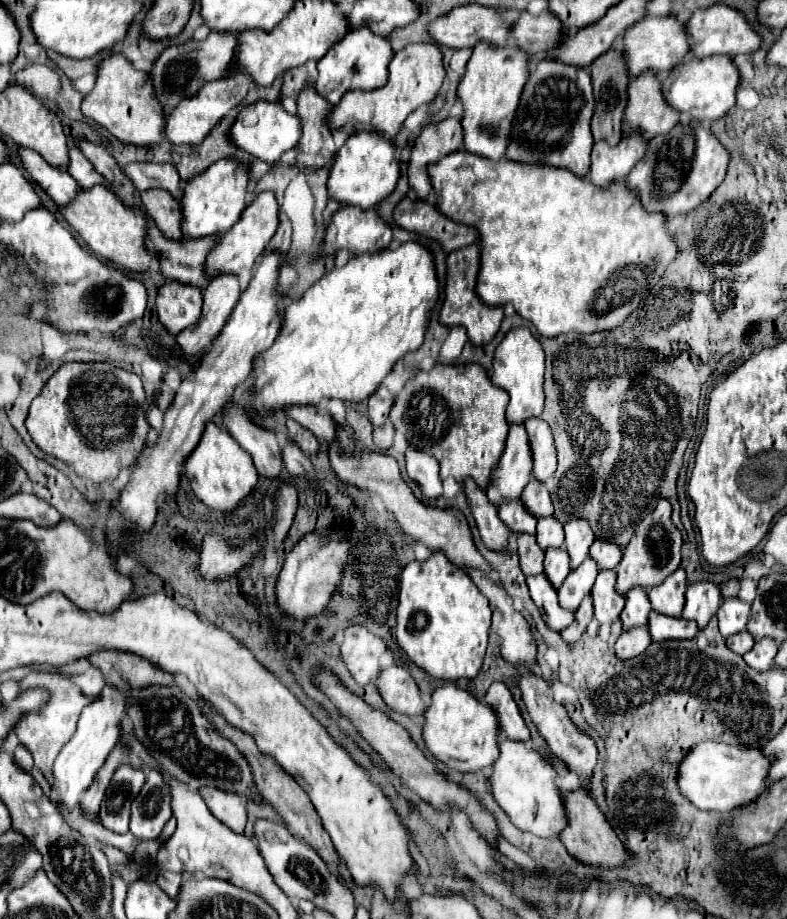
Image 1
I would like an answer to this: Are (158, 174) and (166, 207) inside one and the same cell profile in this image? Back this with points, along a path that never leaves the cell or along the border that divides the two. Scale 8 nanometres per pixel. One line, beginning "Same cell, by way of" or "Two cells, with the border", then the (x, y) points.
Two cells, with the border (138, 193), (159, 188), (170, 192), (170, 194), (172, 194), (172, 196), (177, 201), (181, 201)

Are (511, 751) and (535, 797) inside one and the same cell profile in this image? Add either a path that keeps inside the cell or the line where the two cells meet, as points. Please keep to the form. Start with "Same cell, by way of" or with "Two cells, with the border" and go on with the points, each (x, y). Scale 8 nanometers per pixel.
Same cell, by way of (519, 782)

